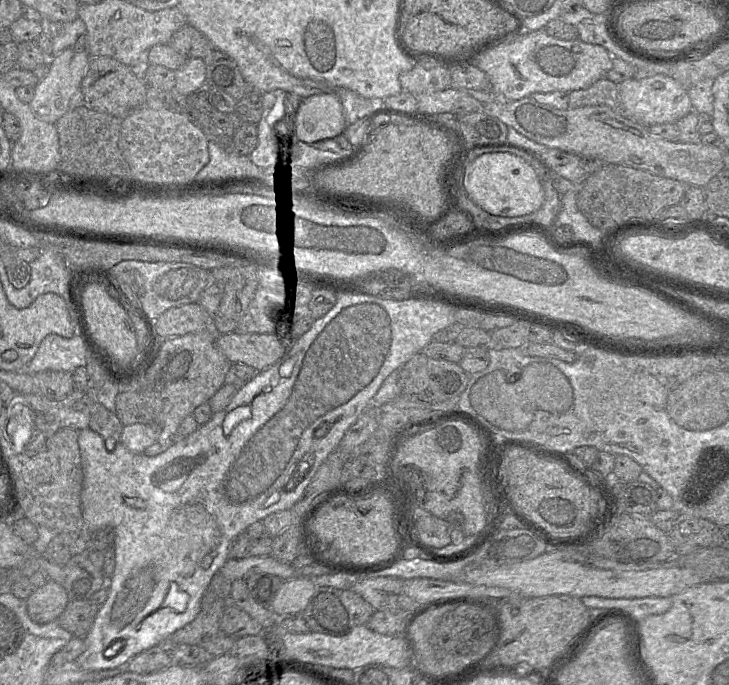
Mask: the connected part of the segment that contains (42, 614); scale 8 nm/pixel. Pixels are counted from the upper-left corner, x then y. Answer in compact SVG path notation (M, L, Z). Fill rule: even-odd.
M48 580L43 586L36 588L26 599L28 615L37 624L57 621L68 603L64 587L53 580Z

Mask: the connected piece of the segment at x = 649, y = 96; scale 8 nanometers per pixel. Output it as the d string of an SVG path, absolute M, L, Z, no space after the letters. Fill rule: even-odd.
M656 74L643 79L628 79L618 85L618 94L625 115L645 126L676 123L693 111L688 91L675 79L664 74Z

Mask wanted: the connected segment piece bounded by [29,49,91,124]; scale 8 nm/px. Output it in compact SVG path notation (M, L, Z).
M65 49L58 56L48 58L50 58L49 73L35 86L35 95L29 106L38 119L55 124L70 110L71 97L80 89L91 57L86 50Z

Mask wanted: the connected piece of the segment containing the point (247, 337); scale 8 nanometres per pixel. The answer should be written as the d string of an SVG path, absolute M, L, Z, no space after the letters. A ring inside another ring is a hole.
M242 334L217 336L217 348L231 363L243 363L262 371L278 362L289 348L285 334Z

